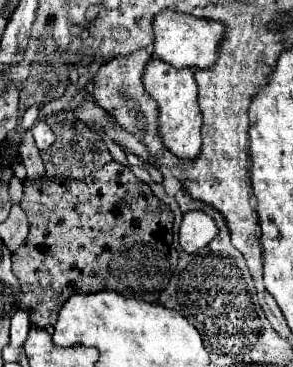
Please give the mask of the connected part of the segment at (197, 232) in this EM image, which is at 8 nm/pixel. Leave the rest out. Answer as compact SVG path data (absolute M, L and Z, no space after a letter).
M189 211L189 213L185 213L183 223L181 223L179 243L181 243L183 251L195 253L197 249L211 243L215 239L217 231L219 229L211 215L203 213L203 211Z

